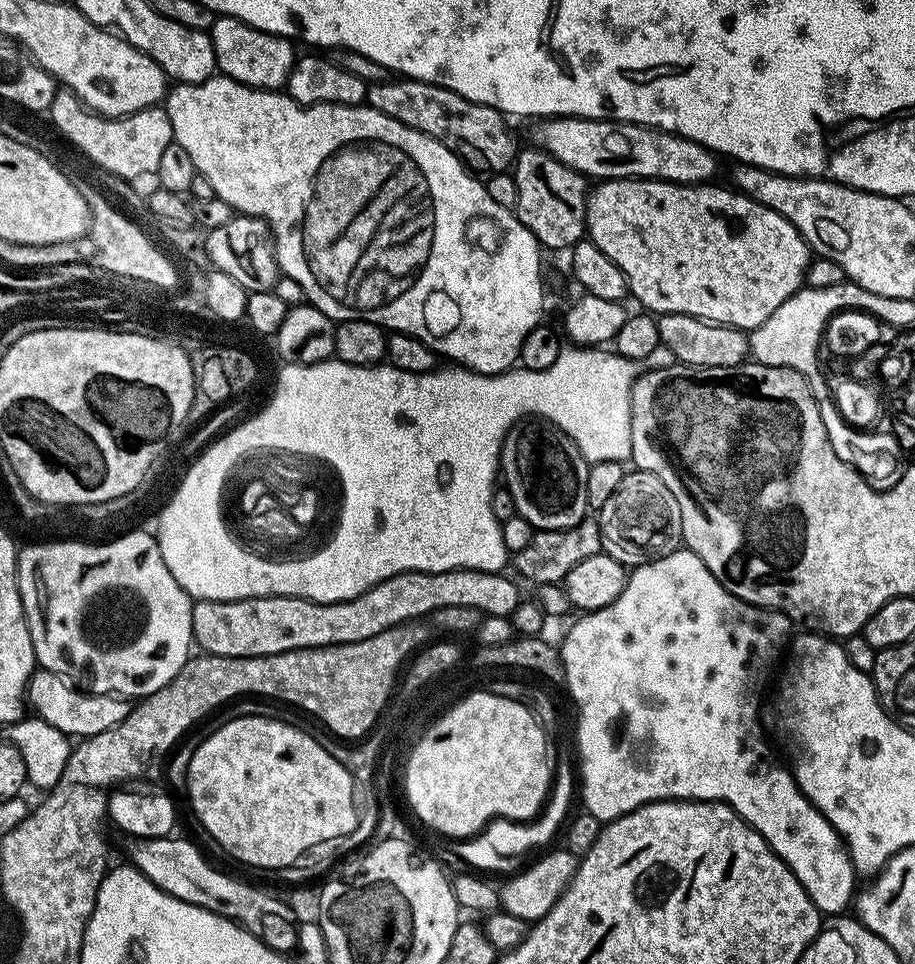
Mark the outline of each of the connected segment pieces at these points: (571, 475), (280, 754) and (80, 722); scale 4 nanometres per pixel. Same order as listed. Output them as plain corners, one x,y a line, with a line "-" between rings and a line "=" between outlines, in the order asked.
525,418
508,432
504,439
504,448
500,451
500,471
503,487
510,490
514,498
517,516
526,518
533,529
562,530
574,526
589,515
590,509
586,498
586,478
589,461
578,450
574,440
560,428
555,428
539,418
=
236,716
216,728
188,760
188,800
200,824
233,856
252,868
279,870
304,856
310,846
350,834
356,825
351,771
308,732
268,716
=
43,670
32,673
26,700
33,713
38,714
41,720
50,722
50,726
62,730
62,734
69,738
87,738
102,734
102,730
118,726
118,722
122,722
133,710
133,705
123,696
103,696
97,692
85,692
56,672

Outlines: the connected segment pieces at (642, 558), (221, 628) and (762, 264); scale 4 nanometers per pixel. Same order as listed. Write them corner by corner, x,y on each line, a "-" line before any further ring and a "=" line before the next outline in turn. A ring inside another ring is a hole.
628,472
622,478
622,486
610,494
606,506
598,510
600,533
604,539
603,551
610,558
625,566
649,564
681,547
684,535
682,522
684,509
678,506
678,498
666,490
665,484
652,472
=
473,568
403,572
336,604
319,604
317,600
303,600
300,596
196,600
192,605
192,638
195,647
209,656
269,656
299,648
362,642
387,628
431,617
446,606
478,606
485,616
511,617
521,599
519,586
508,574
479,572
=
633,178
630,180
601,180
589,191
588,209
586,210
586,236
622,270
628,280
628,290
631,299
640,303
641,309
652,314
667,314
677,312
687,316
697,316
700,320
710,320
714,324
727,324
729,328
751,330
762,326
782,302
786,302
795,292
805,287
810,263
810,249
802,238
802,234
782,214
762,206
751,196
745,196
739,190
728,188
715,188
715,183
707,184
669,184
666,180
655,178

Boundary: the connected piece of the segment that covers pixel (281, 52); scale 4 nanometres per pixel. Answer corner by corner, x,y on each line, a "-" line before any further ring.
217,15
210,29
212,45
214,46
214,58
219,75
229,76
239,84
248,84
252,88
263,88
265,90
280,90
287,85
288,75
292,72
292,65
298,59
298,52
292,49
293,41
286,36
275,36
269,32
263,32
235,20
232,16

